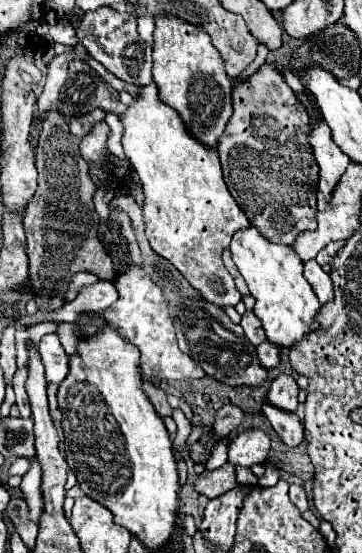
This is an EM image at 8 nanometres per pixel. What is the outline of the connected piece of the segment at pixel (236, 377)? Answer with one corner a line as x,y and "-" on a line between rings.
114,195
114,199
108,203
108,209
110,211
120,209
126,215
130,215
132,227
136,231
136,239
140,245
140,253
142,253
142,269
164,291
164,297
168,301
168,311
174,321
174,327
176,327
180,349
184,353
188,353
204,369
206,375
212,375
222,383
250,385
250,387
264,385
268,379
268,369
260,365
256,347
246,339
242,327
232,323
222,307
216,307
214,303
206,301
200,295
200,291
194,289
176,267
172,267
170,261
166,261
156,251
152,251
152,247
144,235
144,227
142,227
142,209
134,203
132,195

